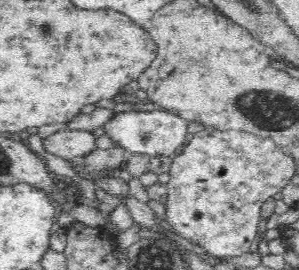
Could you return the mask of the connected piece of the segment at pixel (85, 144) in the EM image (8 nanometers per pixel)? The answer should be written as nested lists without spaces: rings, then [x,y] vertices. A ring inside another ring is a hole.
[[[59,130],[43,140],[46,151],[70,160],[73,157],[85,156],[96,148],[96,136],[92,130]]]

